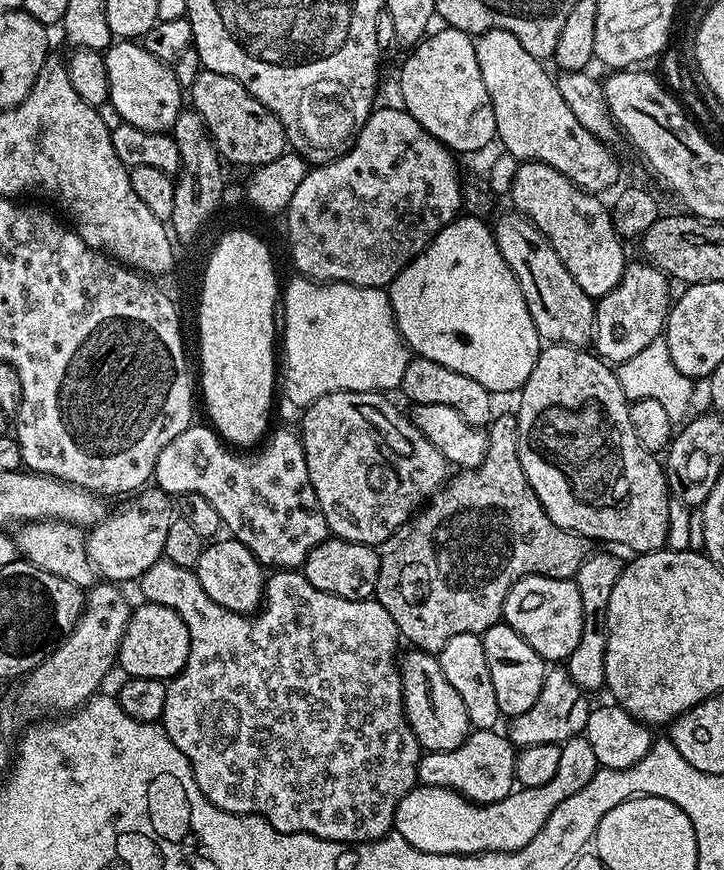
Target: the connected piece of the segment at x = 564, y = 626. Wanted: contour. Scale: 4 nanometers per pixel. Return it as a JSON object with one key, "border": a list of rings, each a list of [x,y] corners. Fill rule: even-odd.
{"border":[[[524,576],[510,590],[504,603],[503,623],[513,628],[518,635],[526,638],[530,646],[545,662],[564,662],[570,654],[574,654],[574,646],[578,646],[578,638],[582,638],[582,598],[578,595],[575,579],[559,580],[549,576]]]}

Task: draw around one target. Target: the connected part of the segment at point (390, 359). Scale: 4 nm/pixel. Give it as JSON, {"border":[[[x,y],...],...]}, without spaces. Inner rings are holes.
{"border":[[[295,278],[282,288],[282,392],[292,404],[307,406],[318,398],[335,392],[378,392],[387,393],[387,388],[399,389],[402,374],[406,374],[406,366],[410,359],[410,349],[400,337],[396,319],[392,313],[392,303],[387,291],[382,288],[363,288],[353,284],[337,284],[335,282],[321,282],[307,278]]]}

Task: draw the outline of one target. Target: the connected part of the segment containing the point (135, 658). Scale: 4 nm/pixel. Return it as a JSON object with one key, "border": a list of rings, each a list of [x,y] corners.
{"border":[[[145,602],[131,609],[128,625],[124,631],[124,637],[120,643],[120,655],[118,657],[118,668],[125,673],[125,677],[131,678],[154,678],[165,682],[177,676],[184,671],[184,663],[188,660],[188,651],[190,650],[190,634],[186,630],[186,622],[178,618],[174,610],[170,610],[164,604],[149,604]]]}

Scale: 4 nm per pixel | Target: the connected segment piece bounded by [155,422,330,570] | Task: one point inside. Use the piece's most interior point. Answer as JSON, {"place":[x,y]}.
{"place":[264,497]}

